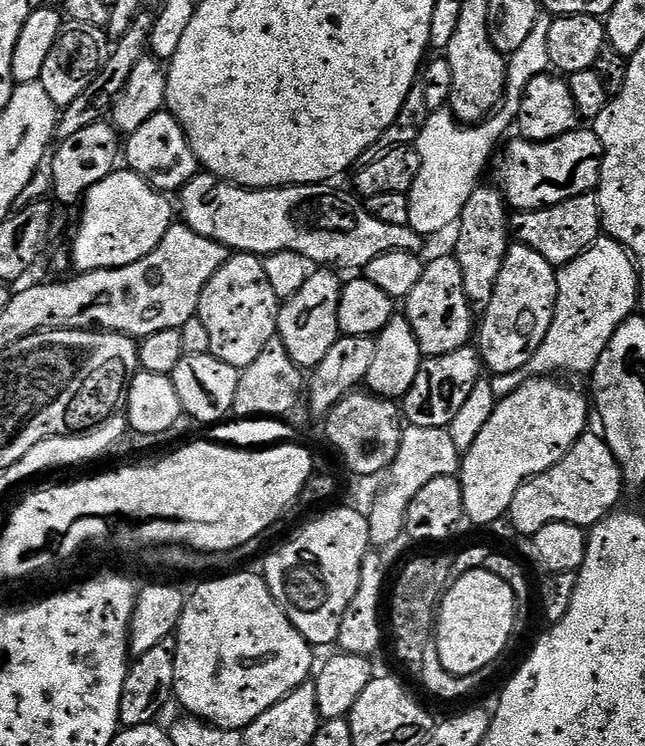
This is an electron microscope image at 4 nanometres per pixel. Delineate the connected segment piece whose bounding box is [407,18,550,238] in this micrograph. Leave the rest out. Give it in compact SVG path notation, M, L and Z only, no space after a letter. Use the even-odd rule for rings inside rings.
M547 19L536 21L534 30L518 51L511 53L508 60L508 86L506 95L499 108L486 120L478 124L467 125L461 122L451 107L437 108L428 116L426 126L414 145L420 156L418 178L408 193L410 202L410 222L407 227L428 238L435 232L444 232L459 221L466 202L481 183L480 175L500 140L500 135L508 127L515 125L520 118L522 98L526 94L526 86L534 78L545 75L550 68L550 42L548 41Z

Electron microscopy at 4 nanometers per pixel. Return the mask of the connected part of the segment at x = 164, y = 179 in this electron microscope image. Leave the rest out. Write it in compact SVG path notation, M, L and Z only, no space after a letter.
M167 110L156 112L150 118L146 118L146 122L138 126L138 130L127 133L126 160L127 156L127 167L165 194L179 193L202 168L178 118Z

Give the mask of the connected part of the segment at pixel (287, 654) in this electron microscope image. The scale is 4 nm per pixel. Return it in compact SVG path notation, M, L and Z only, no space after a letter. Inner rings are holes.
M236 570L200 583L204 582L193 590L192 596L190 592L187 597L184 613L174 633L174 696L189 717L215 724L218 728L243 730L258 718L258 714L270 710L270 706L286 698L298 686L309 683L314 672L314 648L306 638L302 638L302 634L298 634L274 594L270 594L263 575Z

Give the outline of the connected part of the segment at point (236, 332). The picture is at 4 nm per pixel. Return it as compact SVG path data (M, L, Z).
M232 254L206 282L198 315L210 333L210 353L222 362L243 370L266 350L266 342L277 335L282 301L274 294L266 278L263 259L251 254Z

